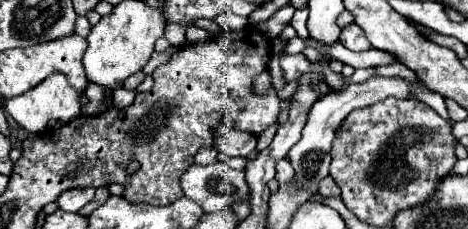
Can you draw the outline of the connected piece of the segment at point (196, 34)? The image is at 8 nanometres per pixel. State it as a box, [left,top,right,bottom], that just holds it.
[186,25,210,43]

